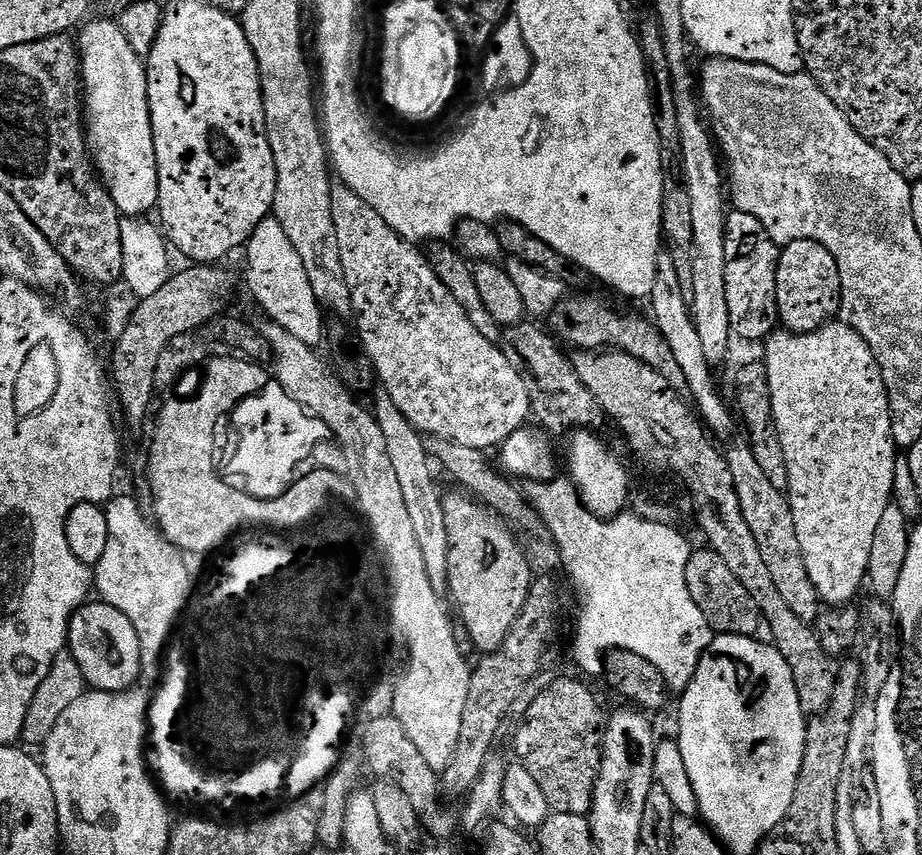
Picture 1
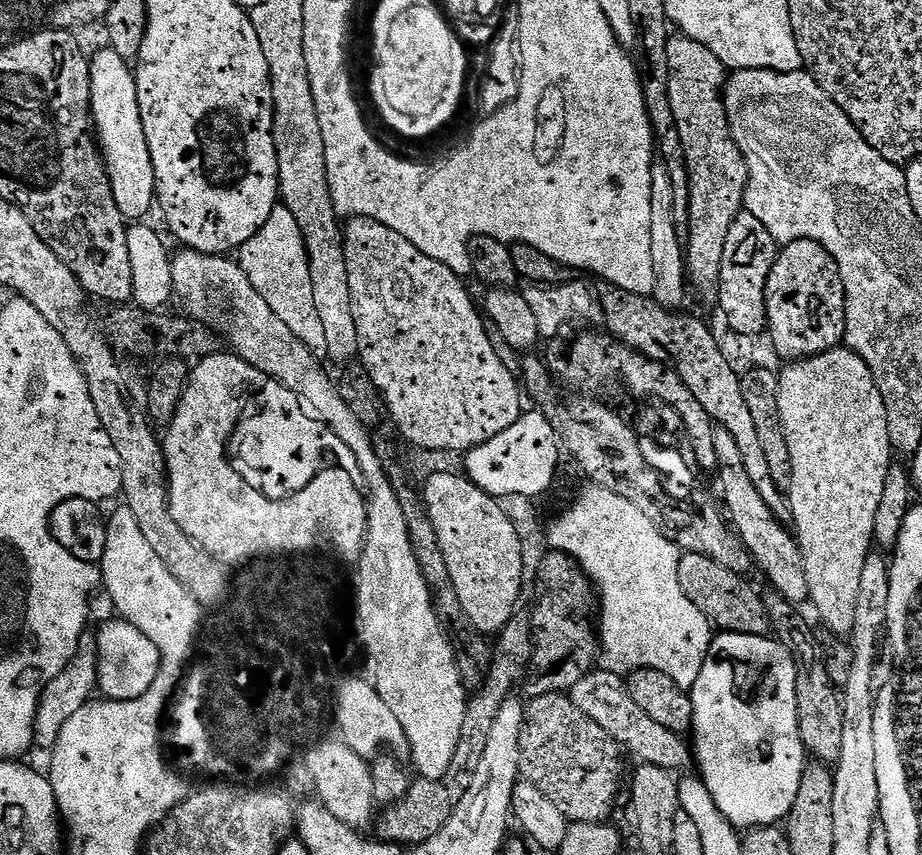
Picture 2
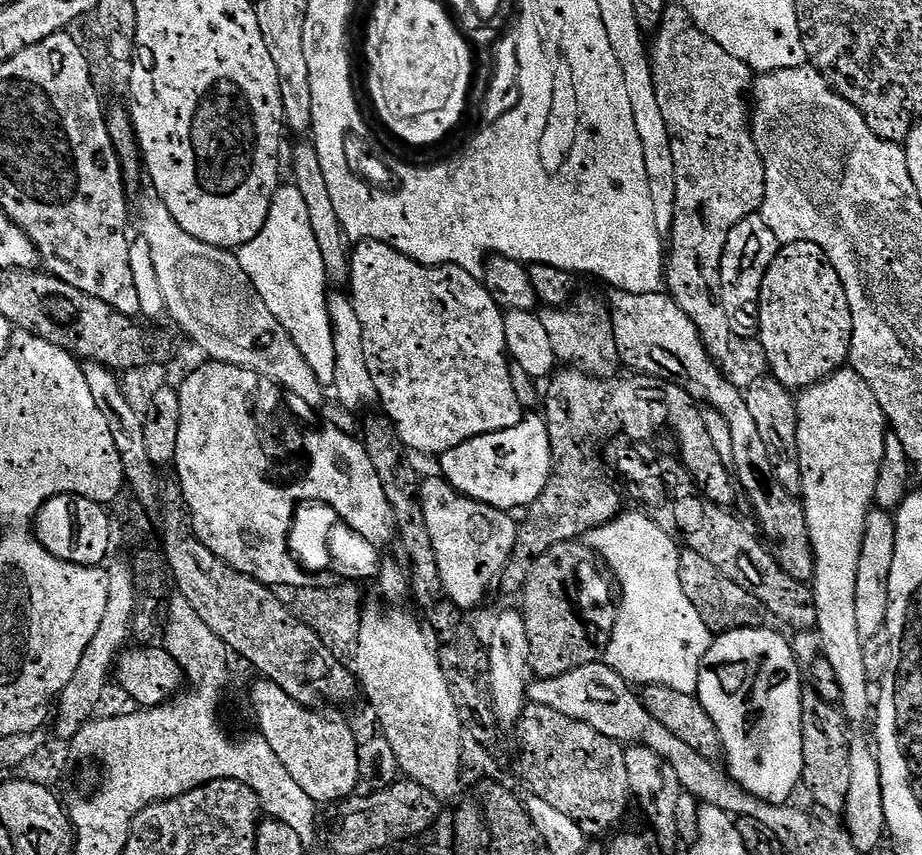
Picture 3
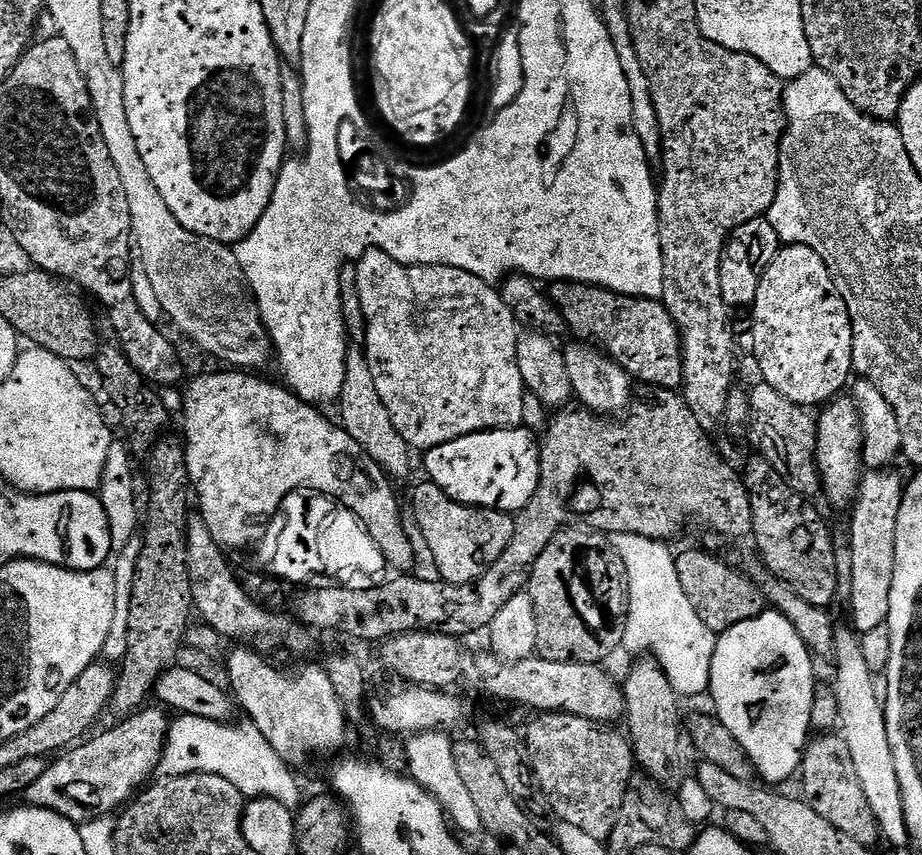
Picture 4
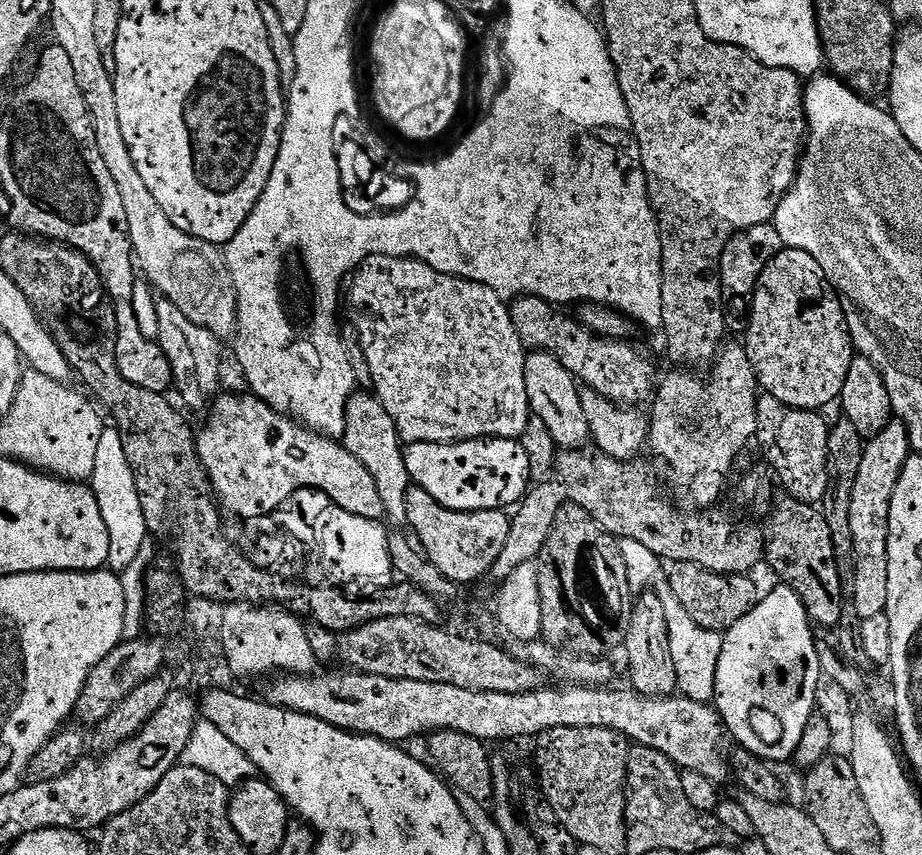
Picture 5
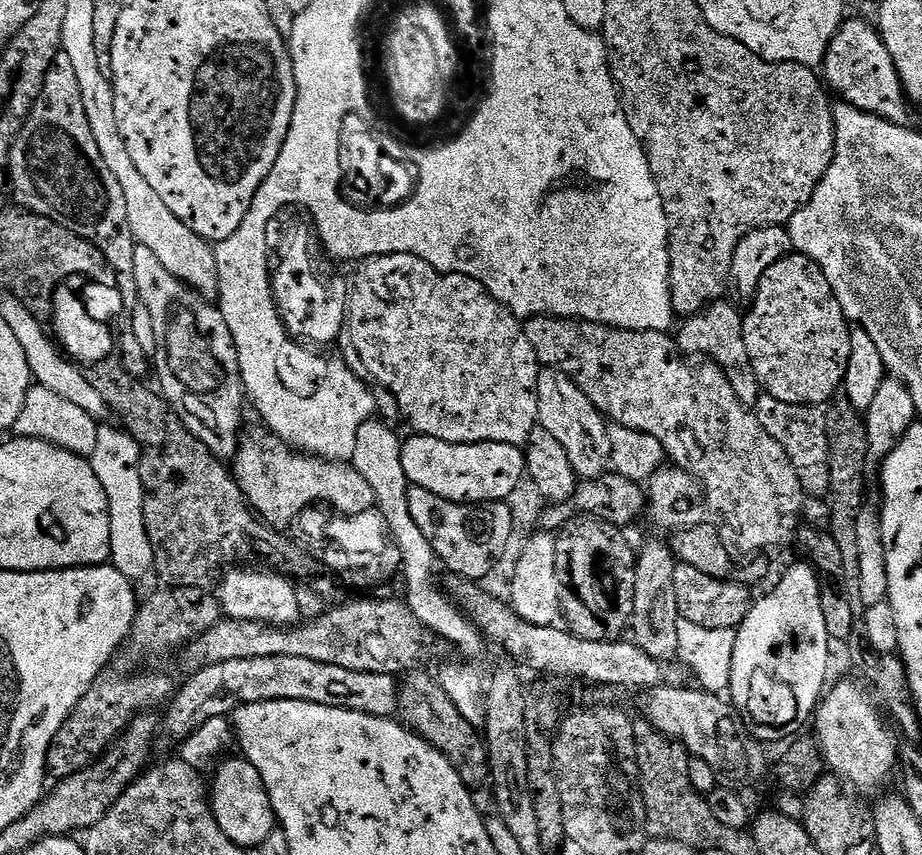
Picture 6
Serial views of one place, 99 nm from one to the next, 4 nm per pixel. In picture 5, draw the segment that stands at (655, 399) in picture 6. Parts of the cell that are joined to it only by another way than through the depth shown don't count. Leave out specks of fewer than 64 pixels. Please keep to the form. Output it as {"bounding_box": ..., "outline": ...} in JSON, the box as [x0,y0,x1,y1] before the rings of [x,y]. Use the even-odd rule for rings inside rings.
{"bounding_box":[510,296,658,406],"outline":[[[517,296],[511,301],[510,311],[514,330],[518,330],[518,338],[524,343],[525,349],[538,352],[549,352],[570,370],[583,387],[592,388],[602,394],[606,399],[613,400],[615,404],[625,406],[640,406],[640,403],[651,401],[658,388],[656,368],[632,345],[628,340],[611,340],[605,336],[594,336],[589,328],[585,328],[575,315],[567,316],[567,311],[558,310],[557,305],[551,304],[537,296]]]}

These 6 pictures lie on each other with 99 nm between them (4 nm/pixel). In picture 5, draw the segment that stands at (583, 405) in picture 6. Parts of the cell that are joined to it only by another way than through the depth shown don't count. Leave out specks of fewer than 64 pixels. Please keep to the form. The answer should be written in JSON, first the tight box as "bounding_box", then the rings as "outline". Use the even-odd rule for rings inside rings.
{"bounding_box":[526,350,590,450],"outline":[[[535,350],[527,353],[526,394],[531,415],[542,418],[542,422],[550,426],[550,434],[554,434],[554,442],[561,449],[571,450],[589,443],[590,433],[586,414],[582,414],[578,381],[566,366],[562,366],[562,362],[558,362],[558,358],[554,358],[554,354]]]}

